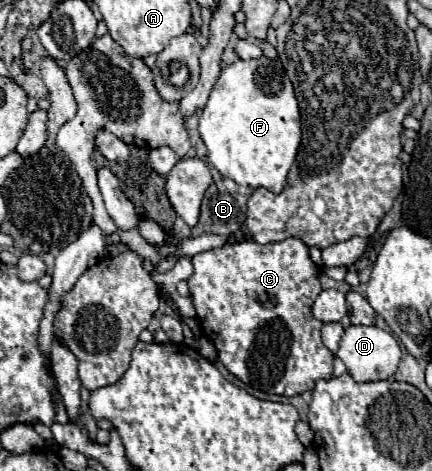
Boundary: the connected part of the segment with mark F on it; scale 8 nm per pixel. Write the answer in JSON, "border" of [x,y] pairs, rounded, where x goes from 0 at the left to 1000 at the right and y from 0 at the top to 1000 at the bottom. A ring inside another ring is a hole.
{"border":[[[604,119],[595,127],[549,127],[512,149],[502,178],[493,183],[479,221],[470,225],[461,251],[461,285],[479,310],[479,340],[525,378],[549,391],[581,399],[618,399],[627,408],[650,408],[660,399],[664,365],[683,340],[692,301],[697,301],[697,255],[692,225],[674,183],[674,170],[660,157],[660,144],[646,127]]]}

